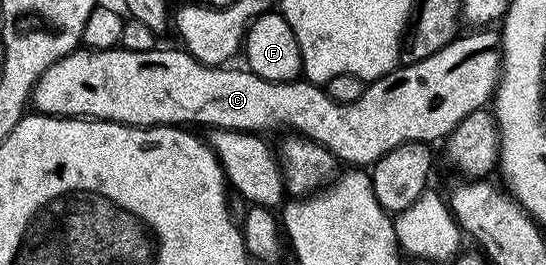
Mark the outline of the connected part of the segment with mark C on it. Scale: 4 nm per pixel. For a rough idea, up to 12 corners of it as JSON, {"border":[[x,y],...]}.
{"border":[[456,36],[339,102],[179,49],[80,47],[49,117],[287,129],[370,167],[494,98],[501,37]]}

